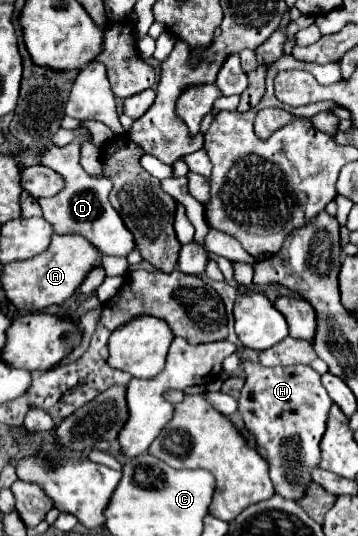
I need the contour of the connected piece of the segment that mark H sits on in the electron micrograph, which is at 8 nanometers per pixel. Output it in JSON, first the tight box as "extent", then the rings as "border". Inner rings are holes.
{"extent":[239,360,331,500],"border":[[[243,360],[245,368],[245,386],[241,390],[239,398],[239,414],[245,422],[245,426],[255,434],[259,448],[267,452],[269,462],[269,474],[275,484],[275,492],[283,498],[297,500],[303,496],[307,484],[311,484],[311,468],[319,464],[319,440],[325,432],[325,420],[327,412],[331,408],[331,400],[327,390],[321,384],[321,376],[311,366],[275,366],[267,368],[261,362]]]}

